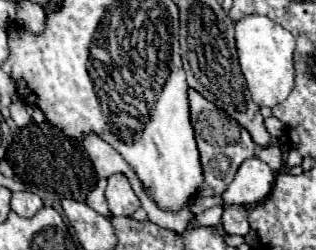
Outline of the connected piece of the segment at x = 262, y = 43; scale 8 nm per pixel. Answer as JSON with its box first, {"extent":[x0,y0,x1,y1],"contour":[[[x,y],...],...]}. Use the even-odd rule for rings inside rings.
{"extent":[235,16,295,106],"contour":[[[245,16],[235,24],[235,38],[237,38],[237,54],[241,72],[247,80],[247,88],[255,100],[257,106],[269,106],[283,102],[295,82],[295,70],[293,70],[293,50],[295,50],[295,38],[291,32],[287,32],[283,26],[275,24],[267,16]]]}

